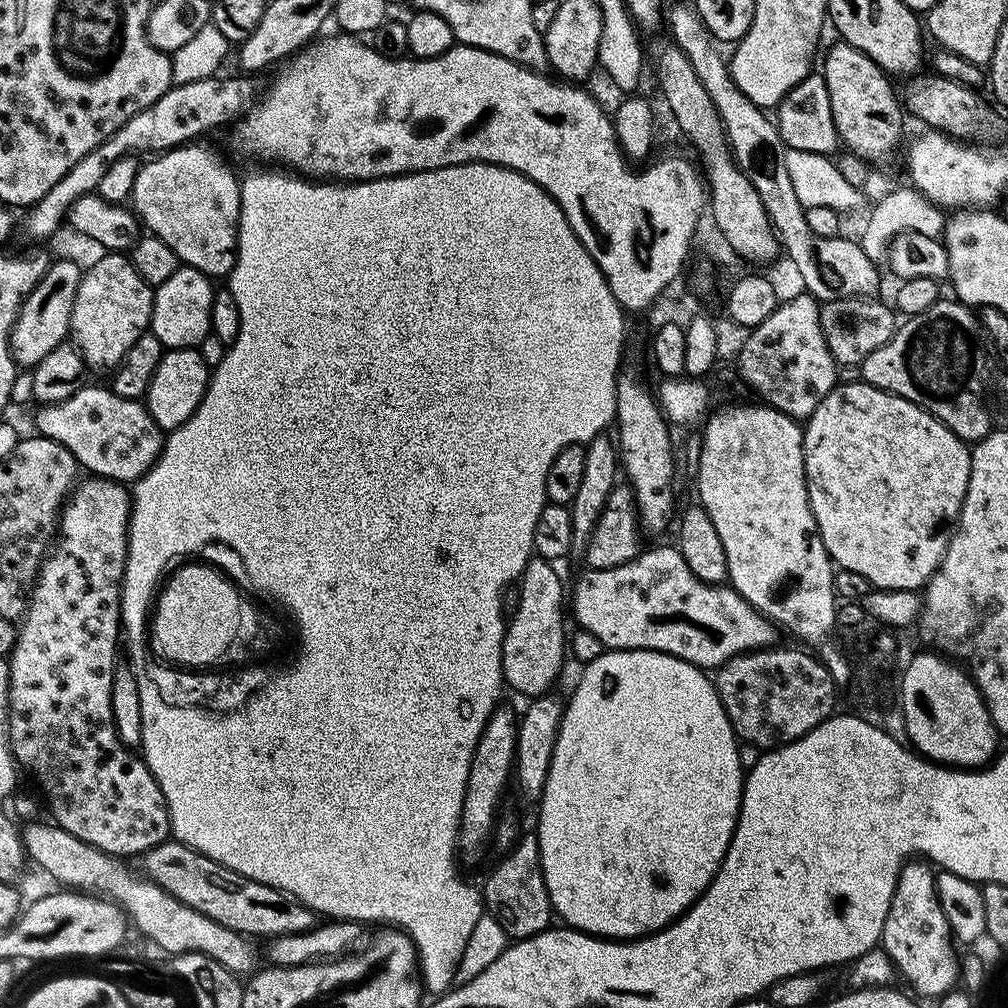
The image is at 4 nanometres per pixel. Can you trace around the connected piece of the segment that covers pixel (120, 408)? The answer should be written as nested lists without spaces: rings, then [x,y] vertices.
[[[80,386],[60,403],[41,407],[36,416],[35,431],[69,448],[77,461],[83,467],[85,464],[94,475],[132,482],[160,459],[162,429],[152,421],[147,407],[136,408],[135,399],[118,396],[104,388]]]

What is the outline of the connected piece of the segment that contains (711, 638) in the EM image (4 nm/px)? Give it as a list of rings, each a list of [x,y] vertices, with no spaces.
[[[676,546],[641,551],[629,564],[617,568],[584,570],[576,582],[576,620],[584,632],[601,640],[605,649],[645,648],[648,652],[665,652],[701,670],[715,670],[735,656],[771,648],[777,643],[778,633],[777,625],[743,600],[735,588],[707,584],[696,577]]]

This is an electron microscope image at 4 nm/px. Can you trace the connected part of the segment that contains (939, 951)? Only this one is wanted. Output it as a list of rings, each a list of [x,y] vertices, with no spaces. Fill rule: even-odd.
[[[916,862],[906,863],[897,879],[892,905],[889,906],[888,916],[884,922],[882,949],[895,965],[895,971],[900,976],[904,975],[922,995],[940,998],[957,987],[956,978],[958,982],[962,968],[958,962],[956,965],[956,952],[952,949],[952,944],[954,945],[952,929],[948,927],[942,906],[936,897],[936,877],[933,869],[928,869],[929,865],[924,862],[914,863]]]

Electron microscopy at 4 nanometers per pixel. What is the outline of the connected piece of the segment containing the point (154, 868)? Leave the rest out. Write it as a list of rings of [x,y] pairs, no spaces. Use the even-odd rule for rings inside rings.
[[[169,838],[163,844],[143,853],[143,875],[162,887],[187,907],[212,919],[222,927],[247,938],[273,938],[291,933],[304,933],[317,923],[317,913],[308,908],[294,894],[283,892],[269,884],[246,878],[226,865],[196,852],[188,844]]]

